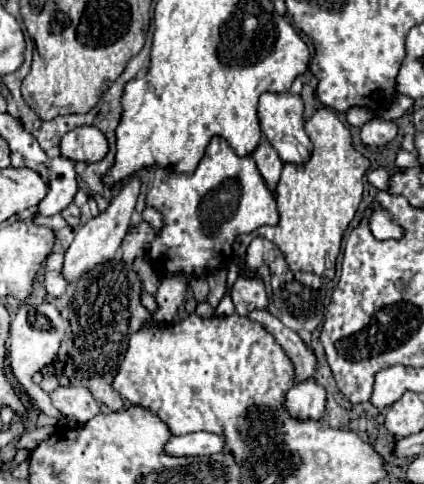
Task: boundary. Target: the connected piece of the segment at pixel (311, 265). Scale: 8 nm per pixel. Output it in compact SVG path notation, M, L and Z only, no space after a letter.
M320 108L306 122L306 132L314 144L312 156L300 166L284 164L276 188L280 222L276 226L264 226L262 236L280 248L290 270L322 276L326 272L326 256L332 262L336 260L344 230L362 200L364 168L356 168L358 152L352 148L350 130L338 120L334 110Z

